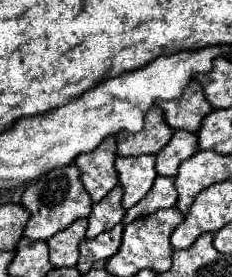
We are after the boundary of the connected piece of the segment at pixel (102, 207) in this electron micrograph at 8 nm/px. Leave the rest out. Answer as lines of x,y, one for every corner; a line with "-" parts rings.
117,185
105,199
101,199
99,203
93,205
93,211
89,213
89,227
85,233
85,239
93,239
103,231
113,229
117,223
121,223
125,209
121,207
121,195
123,189

